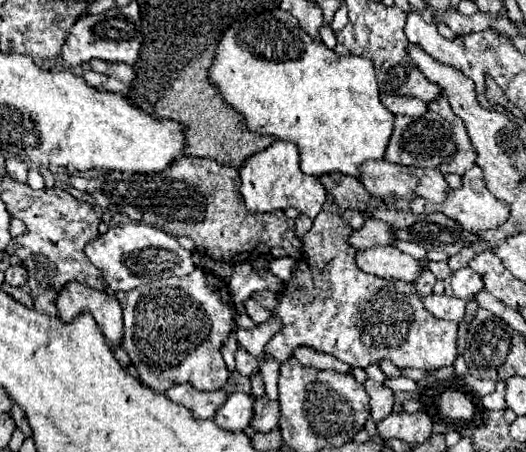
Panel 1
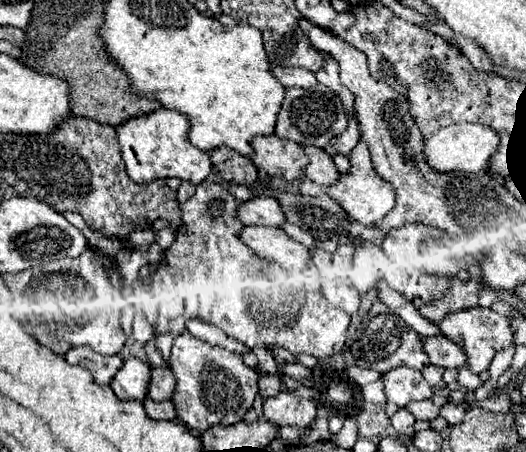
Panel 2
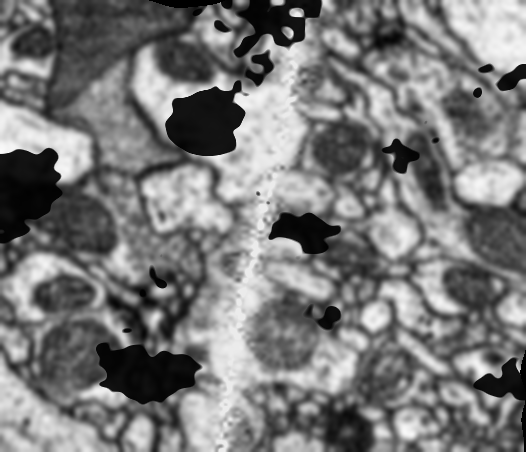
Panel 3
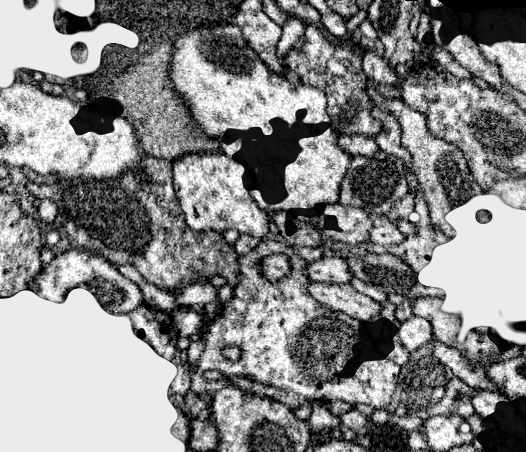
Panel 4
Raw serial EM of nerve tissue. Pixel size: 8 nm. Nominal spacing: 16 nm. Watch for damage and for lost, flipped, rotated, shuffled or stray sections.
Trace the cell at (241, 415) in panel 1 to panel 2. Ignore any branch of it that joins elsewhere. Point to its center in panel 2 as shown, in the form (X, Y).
(132, 382)

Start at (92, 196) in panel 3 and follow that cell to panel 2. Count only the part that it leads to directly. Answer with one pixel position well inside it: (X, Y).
(80, 169)

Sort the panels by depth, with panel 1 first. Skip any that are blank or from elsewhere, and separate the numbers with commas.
1, 2, 3, 4

